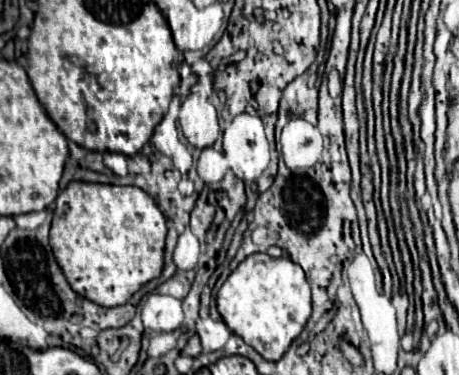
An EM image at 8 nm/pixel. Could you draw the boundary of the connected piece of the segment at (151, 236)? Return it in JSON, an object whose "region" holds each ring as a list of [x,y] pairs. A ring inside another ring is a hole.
{"region":[[[71,181],[67,189],[63,189],[55,199],[49,245],[71,289],[97,305],[103,307],[125,305],[133,297],[133,293],[137,293],[147,281],[159,277],[163,271],[165,239],[167,239],[167,219],[159,211],[153,197],[149,197],[139,187]]]}

